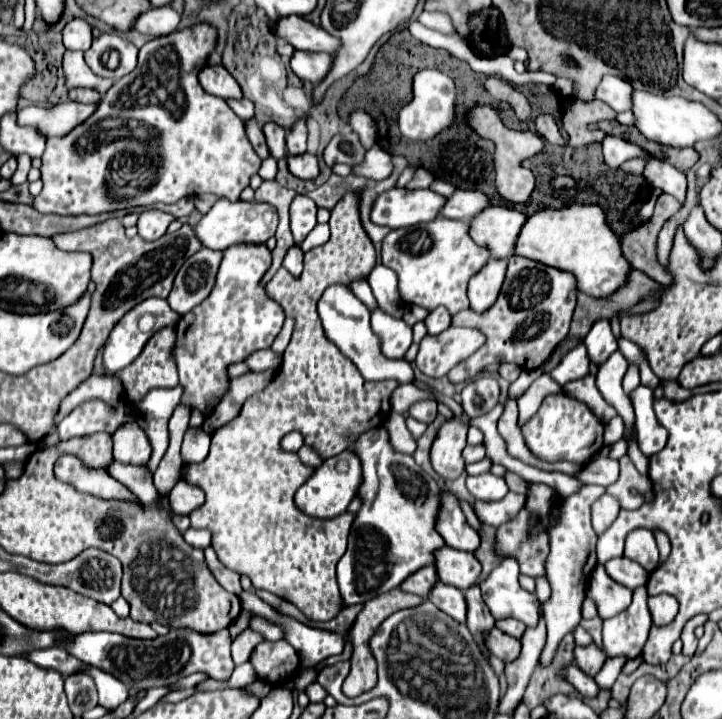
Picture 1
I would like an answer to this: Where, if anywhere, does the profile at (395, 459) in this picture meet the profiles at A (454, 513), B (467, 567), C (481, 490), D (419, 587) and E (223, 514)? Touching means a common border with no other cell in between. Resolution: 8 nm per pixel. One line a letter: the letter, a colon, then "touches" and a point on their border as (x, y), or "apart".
A: touches (435, 519)
B: touches (432, 553)
C: apart
D: touches (414, 572)
E: touches (339, 560)

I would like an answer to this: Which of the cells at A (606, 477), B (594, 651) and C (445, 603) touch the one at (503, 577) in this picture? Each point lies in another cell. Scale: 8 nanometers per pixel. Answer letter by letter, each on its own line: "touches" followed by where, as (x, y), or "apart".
A: apart
B: apart
C: apart

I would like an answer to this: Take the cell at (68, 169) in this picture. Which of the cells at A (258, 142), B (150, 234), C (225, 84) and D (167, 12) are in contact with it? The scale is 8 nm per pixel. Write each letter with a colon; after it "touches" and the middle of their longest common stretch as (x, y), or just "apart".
A: touches (248, 141)
B: touches (148, 206)
C: touches (202, 88)
D: touches (166, 34)

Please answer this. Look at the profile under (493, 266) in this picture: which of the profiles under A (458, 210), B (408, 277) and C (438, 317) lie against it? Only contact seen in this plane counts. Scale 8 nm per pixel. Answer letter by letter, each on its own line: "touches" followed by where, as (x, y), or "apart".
A: apart
B: touches (470, 278)
C: apart

